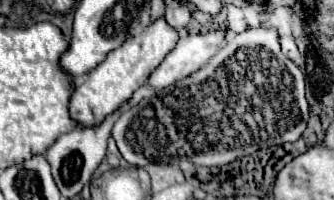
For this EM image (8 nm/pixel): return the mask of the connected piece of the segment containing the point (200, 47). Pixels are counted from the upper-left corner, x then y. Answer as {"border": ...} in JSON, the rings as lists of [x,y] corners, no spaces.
{"border":[[[221,31],[213,33],[181,33],[177,47],[163,59],[163,63],[149,75],[147,83],[153,89],[165,89],[179,79],[189,77],[199,67],[203,67],[223,45],[225,37]]]}

